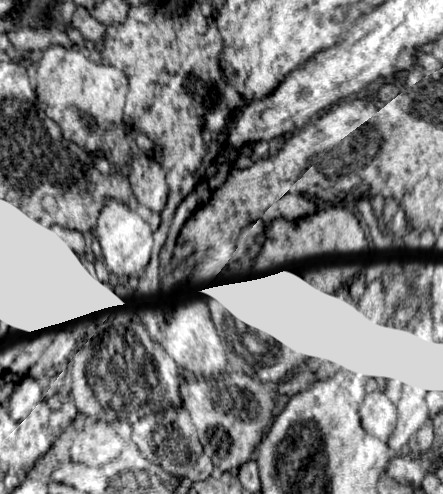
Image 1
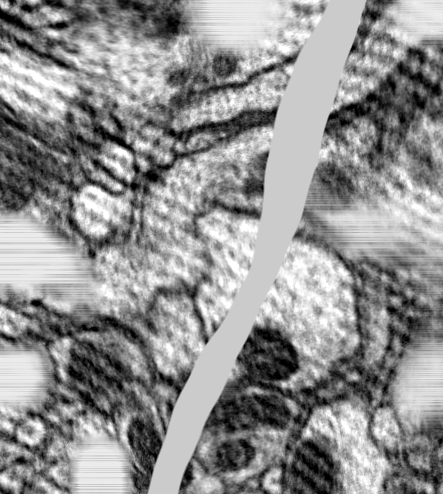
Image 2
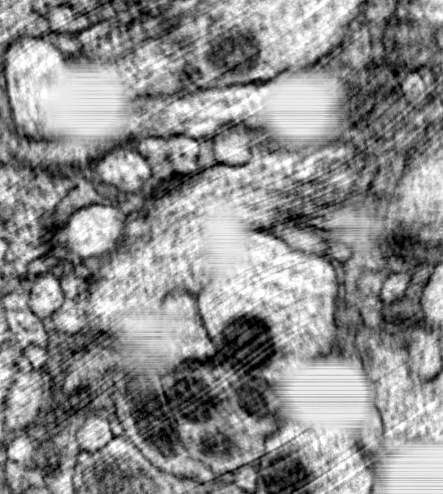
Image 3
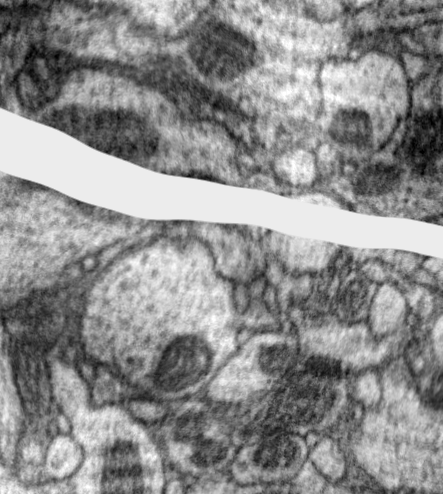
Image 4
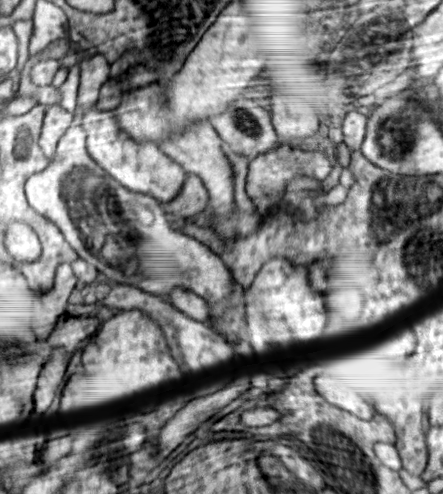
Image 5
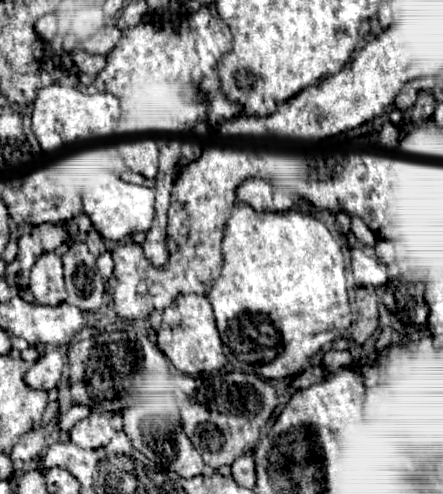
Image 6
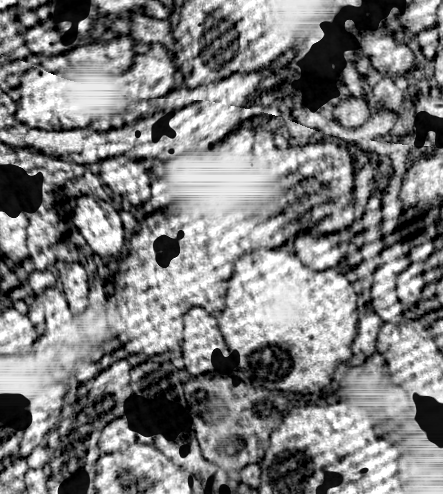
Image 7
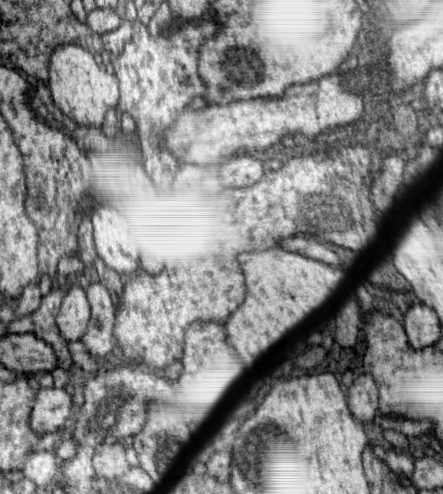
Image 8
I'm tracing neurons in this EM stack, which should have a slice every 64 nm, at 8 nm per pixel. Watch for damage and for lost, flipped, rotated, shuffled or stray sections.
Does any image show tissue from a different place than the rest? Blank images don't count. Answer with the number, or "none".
5

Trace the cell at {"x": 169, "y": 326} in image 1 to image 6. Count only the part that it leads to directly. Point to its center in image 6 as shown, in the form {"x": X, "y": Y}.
{"x": 189, "y": 337}

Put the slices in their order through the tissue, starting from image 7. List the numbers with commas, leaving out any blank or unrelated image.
7, 3, 8, 2, 6, 1, 4

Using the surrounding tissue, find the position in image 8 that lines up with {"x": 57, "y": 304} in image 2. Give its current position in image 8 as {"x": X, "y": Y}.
{"x": 99, "y": 342}

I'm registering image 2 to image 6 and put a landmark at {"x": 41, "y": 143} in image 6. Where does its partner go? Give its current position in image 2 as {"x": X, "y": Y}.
{"x": 12, "y": 110}

